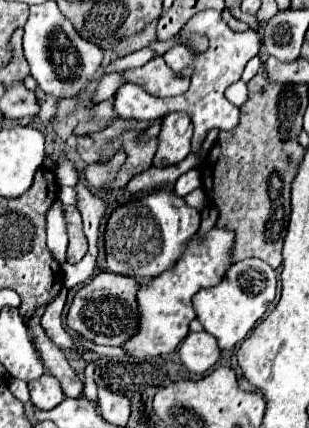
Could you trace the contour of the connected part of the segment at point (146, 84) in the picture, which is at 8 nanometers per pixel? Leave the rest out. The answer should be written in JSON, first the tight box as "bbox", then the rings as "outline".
{"bbox":[123,56,189,98],"outline":[[[161,56],[153,58],[141,68],[125,70],[123,84],[137,84],[151,96],[159,96],[159,98],[179,96],[189,90],[189,80],[175,76],[175,72],[165,64]]]}

